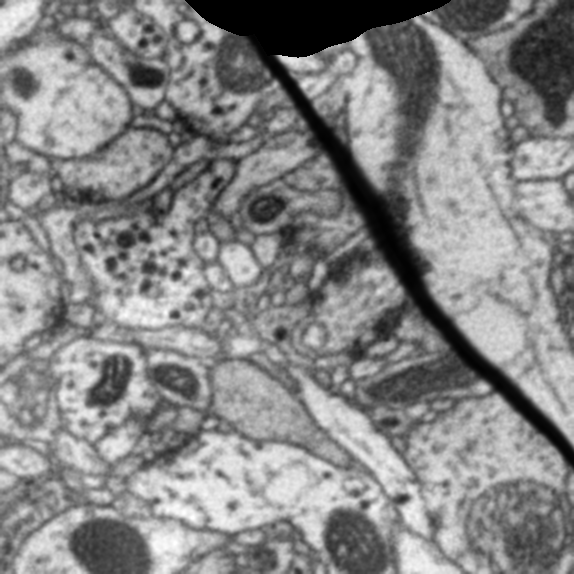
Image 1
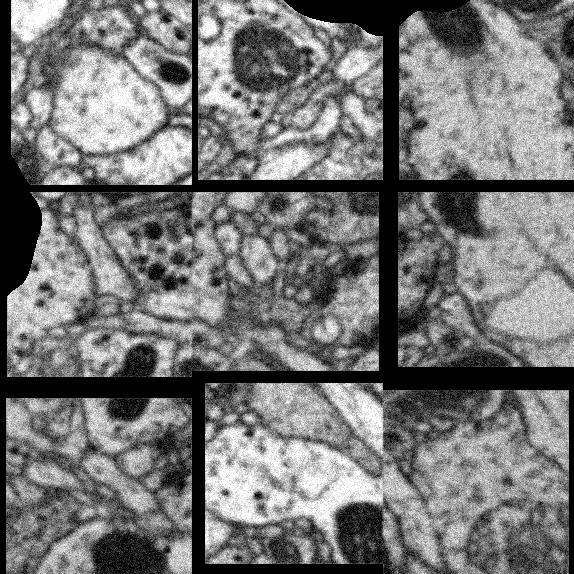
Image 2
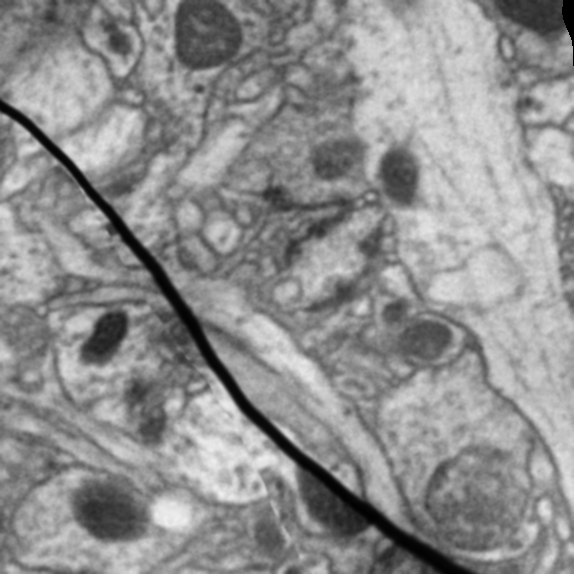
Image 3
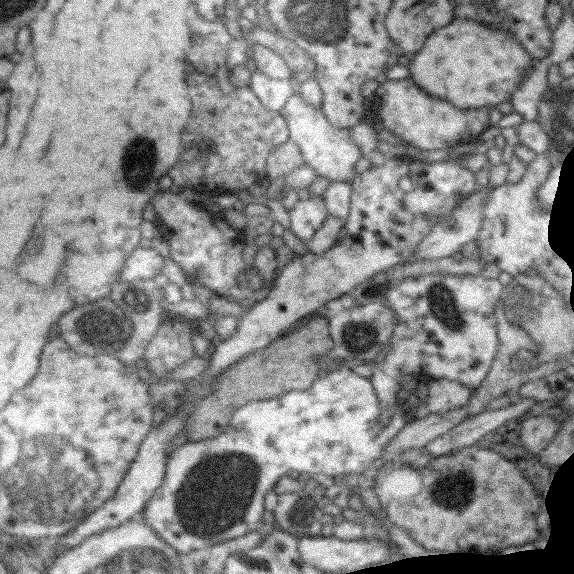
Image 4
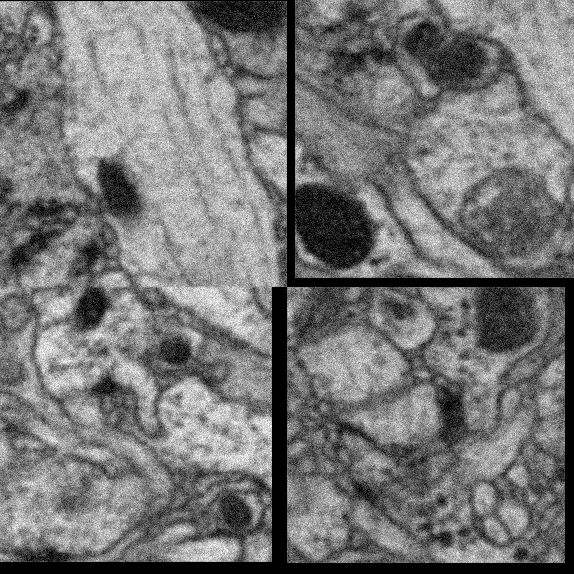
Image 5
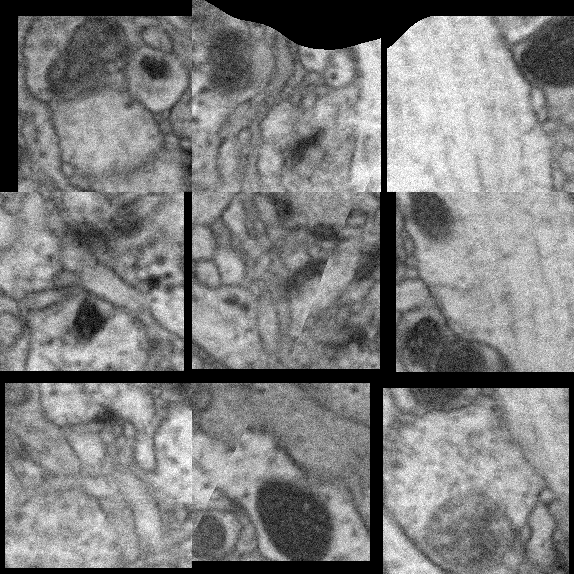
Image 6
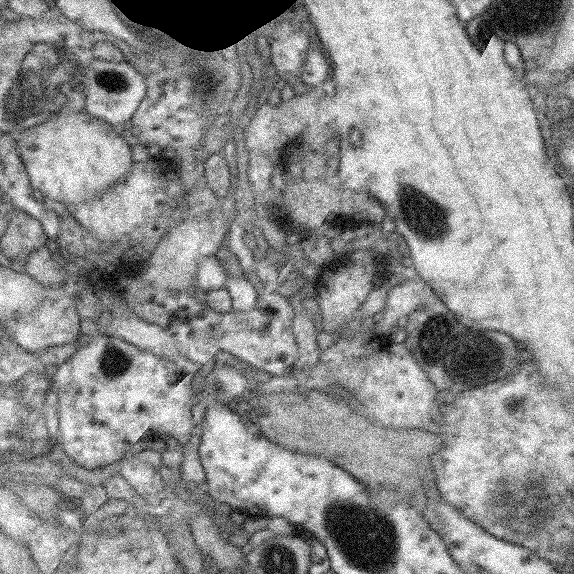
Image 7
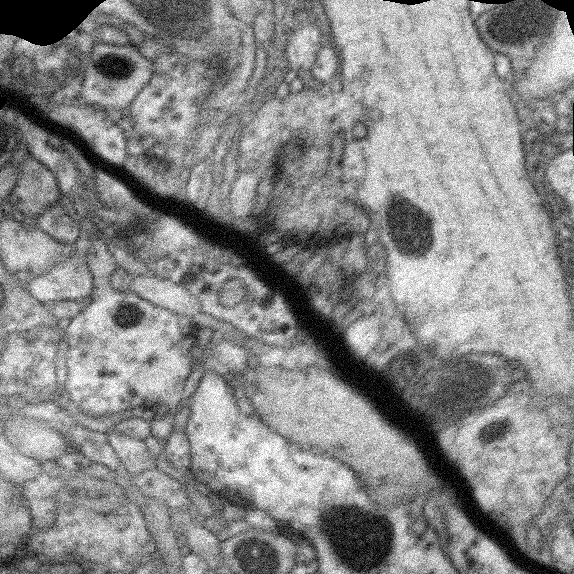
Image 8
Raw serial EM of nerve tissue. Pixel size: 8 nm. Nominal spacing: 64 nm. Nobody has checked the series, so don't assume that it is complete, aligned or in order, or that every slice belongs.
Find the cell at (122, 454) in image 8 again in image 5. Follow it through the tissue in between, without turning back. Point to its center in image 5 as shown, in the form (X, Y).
(85, 409)

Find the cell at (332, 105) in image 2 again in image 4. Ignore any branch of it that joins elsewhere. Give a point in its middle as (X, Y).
(273, 92)

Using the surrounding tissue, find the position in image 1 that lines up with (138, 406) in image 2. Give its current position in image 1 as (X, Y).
(115, 393)

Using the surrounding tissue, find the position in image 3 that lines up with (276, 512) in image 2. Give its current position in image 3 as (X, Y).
(258, 489)

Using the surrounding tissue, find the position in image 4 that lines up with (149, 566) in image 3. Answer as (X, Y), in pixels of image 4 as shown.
(417, 535)

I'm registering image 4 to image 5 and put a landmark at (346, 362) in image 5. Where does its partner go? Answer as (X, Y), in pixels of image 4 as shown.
(470, 67)

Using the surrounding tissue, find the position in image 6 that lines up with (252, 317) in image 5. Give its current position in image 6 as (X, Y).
(251, 345)

